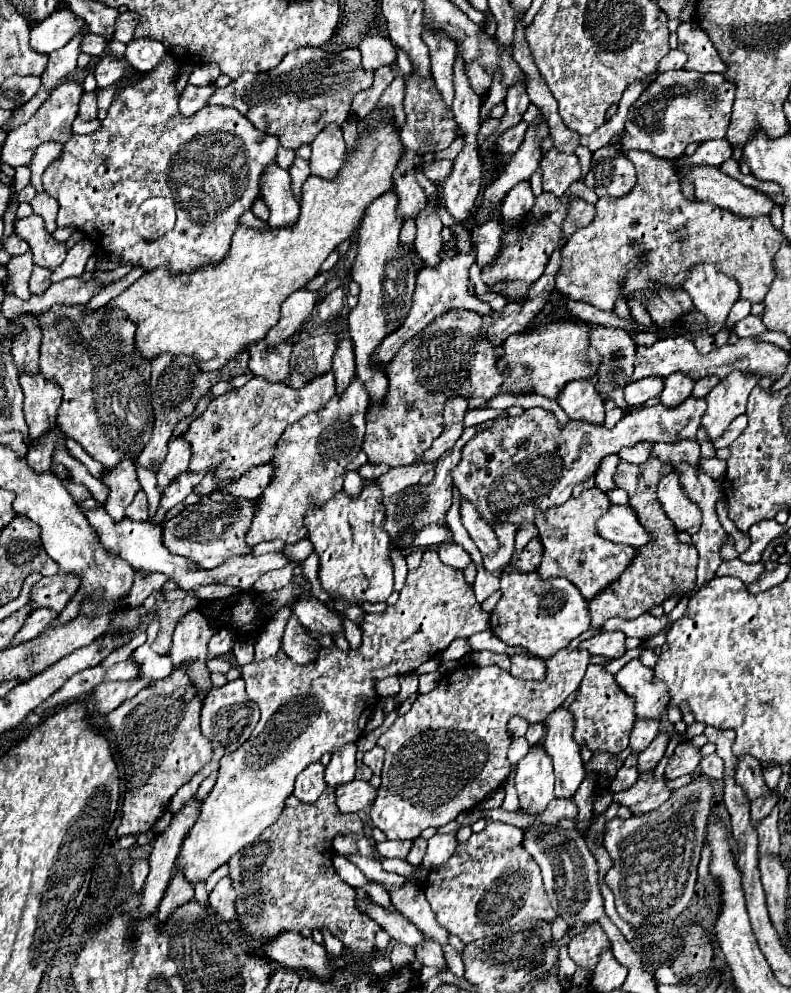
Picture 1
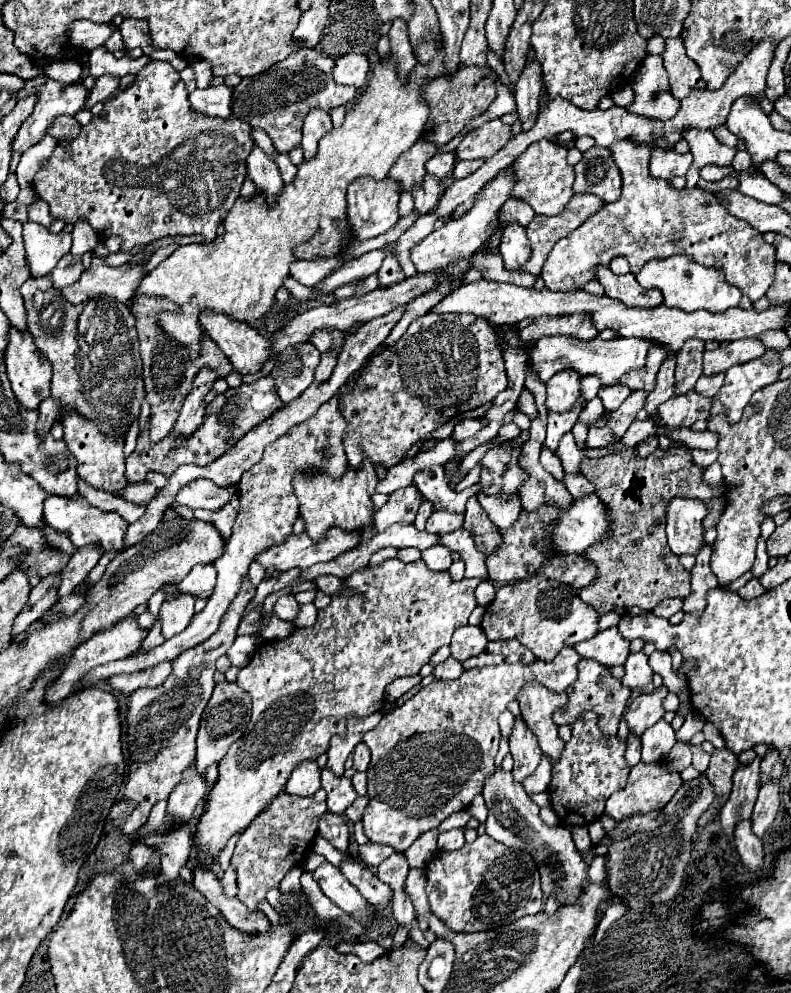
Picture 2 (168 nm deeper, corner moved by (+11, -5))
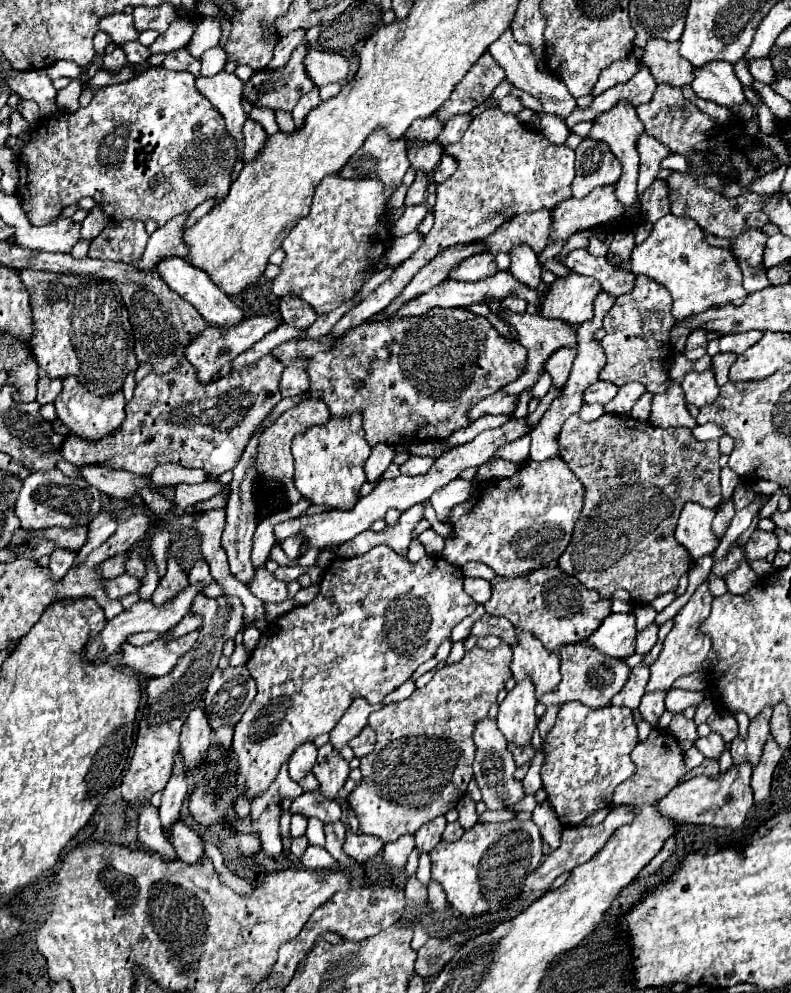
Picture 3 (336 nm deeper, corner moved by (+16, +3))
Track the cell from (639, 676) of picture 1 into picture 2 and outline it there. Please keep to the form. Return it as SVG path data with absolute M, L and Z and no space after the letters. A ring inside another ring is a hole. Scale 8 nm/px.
M637 652L631 654L625 662L625 676L623 676L623 684L629 686L631 690L637 688L643 694L645 692L653 692L653 684L651 684L651 676L653 670L647 662L647 654L645 652Z

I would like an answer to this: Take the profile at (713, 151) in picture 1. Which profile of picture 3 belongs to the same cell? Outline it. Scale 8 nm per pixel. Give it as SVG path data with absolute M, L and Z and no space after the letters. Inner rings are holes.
M644 134L638 140L638 152L640 152L640 176L638 176L638 192L642 194L656 178L662 160L670 154L664 144L660 144L656 138Z

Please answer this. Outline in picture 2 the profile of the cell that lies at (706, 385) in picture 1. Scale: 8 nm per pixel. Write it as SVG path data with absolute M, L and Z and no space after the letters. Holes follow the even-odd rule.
M715 374L715 376L701 376L701 380L697 380L695 384L695 390L703 396L715 396L721 386L723 386L723 380L725 380L725 374Z

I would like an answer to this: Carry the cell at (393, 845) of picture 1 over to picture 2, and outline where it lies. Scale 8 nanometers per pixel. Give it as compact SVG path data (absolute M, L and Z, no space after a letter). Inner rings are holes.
M367 842L365 846L359 846L357 854L359 854L359 860L363 864L367 864L369 868L377 868L385 858L389 858L395 850L387 844L373 844L373 842Z

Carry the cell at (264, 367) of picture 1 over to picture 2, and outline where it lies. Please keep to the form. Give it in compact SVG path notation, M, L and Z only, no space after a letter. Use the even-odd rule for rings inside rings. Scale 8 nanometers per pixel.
M203 310L199 314L199 324L219 344L233 368L241 374L257 372L273 354L265 336L227 314Z

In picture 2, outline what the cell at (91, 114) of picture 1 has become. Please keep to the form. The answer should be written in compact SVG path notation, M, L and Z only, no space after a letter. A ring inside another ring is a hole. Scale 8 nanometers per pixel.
M105 74L101 76L97 82L95 82L95 88L89 92L89 100L85 104L85 110L89 110L93 104L97 102L103 102L107 98L111 98L119 88L119 78L117 76L111 76L111 74Z

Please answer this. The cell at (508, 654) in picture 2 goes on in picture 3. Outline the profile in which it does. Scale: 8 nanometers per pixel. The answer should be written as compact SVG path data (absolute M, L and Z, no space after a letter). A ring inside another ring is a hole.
M484 614L474 626L472 626L472 636L484 638L484 636L498 636L504 644L514 646L516 644L516 632L514 626L506 618L496 618Z

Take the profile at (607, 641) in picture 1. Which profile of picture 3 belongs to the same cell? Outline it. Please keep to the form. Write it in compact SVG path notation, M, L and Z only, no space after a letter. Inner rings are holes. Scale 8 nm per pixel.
M610 614L588 640L582 640L582 644L596 648L604 656L628 658L634 654L636 646L634 622L636 618L632 614Z

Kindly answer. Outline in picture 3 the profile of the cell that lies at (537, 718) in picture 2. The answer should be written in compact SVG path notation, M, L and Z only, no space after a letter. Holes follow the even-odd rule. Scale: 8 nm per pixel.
M520 632L518 646L514 648L512 658L512 674L514 680L520 682L530 678L536 688L536 698L546 692L552 692L560 684L560 658L556 652L550 652L542 646L538 638L528 632Z

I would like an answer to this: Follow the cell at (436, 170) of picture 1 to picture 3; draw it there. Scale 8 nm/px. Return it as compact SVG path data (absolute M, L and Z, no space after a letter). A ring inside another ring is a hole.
M466 114L466 116L454 116L452 120L448 120L446 124L444 124L444 130L440 132L440 136L436 138L436 144L440 144L440 148L446 148L446 146L450 146L450 144L456 144L460 138L462 138L462 134L464 134L464 130L468 128L468 124L470 124L470 116Z

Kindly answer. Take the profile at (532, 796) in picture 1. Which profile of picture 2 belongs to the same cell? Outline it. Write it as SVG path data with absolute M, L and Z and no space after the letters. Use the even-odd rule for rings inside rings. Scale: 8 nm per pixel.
M521 716L515 718L511 736L509 736L509 748L511 756L515 760L513 776L517 782L523 782L541 762L541 748L537 744L537 738L527 728L525 720Z

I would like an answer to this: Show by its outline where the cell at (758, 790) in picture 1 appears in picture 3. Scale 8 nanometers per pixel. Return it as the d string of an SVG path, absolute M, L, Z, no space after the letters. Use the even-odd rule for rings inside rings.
M712 732L712 734L706 736L706 738L698 738L698 740L696 740L696 748L704 754L704 758L708 758L708 760L718 760L718 758L722 756L722 752L726 750L726 742L722 740L720 734Z

